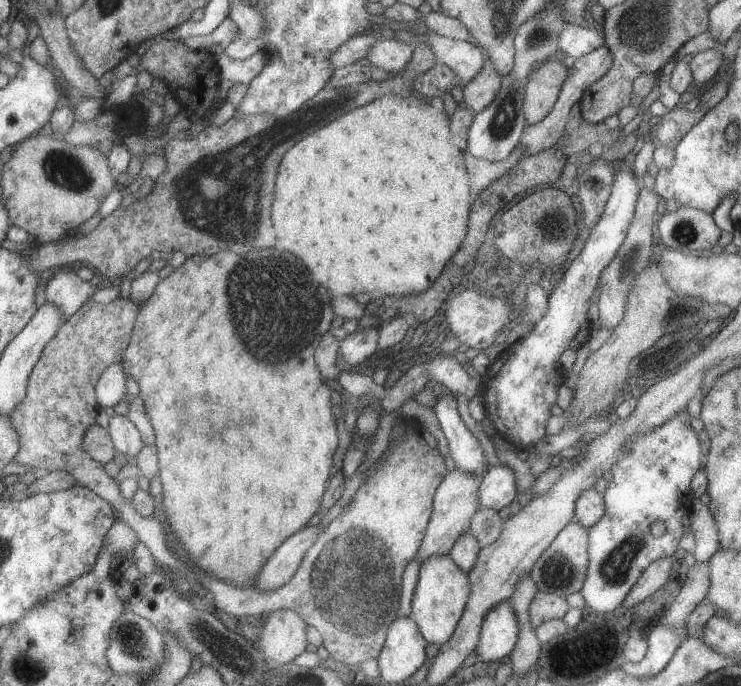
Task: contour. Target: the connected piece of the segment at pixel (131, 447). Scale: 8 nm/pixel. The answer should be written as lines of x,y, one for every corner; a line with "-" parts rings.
126,415
110,418
108,430
116,451
127,458
136,457
144,446
138,428

